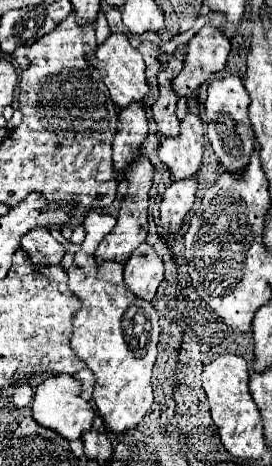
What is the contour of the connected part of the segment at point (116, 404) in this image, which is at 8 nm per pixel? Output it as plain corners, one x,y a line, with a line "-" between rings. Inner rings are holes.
91,211
83,219
85,239
81,243
81,249
73,257
73,265
67,269
69,275
69,289
81,299
81,309
73,317
73,337
71,347
73,351
87,363
89,369
95,371
95,387
93,387
93,401
105,421
105,425
113,433
127,431
131,427
137,427
143,415
149,411
153,403
153,389
151,389
151,369
157,359
157,339
159,339
159,315
155,307
133,295
125,283
123,283
123,265
117,261
95,261
95,249
101,243
101,239
115,227
116,219
107,213

